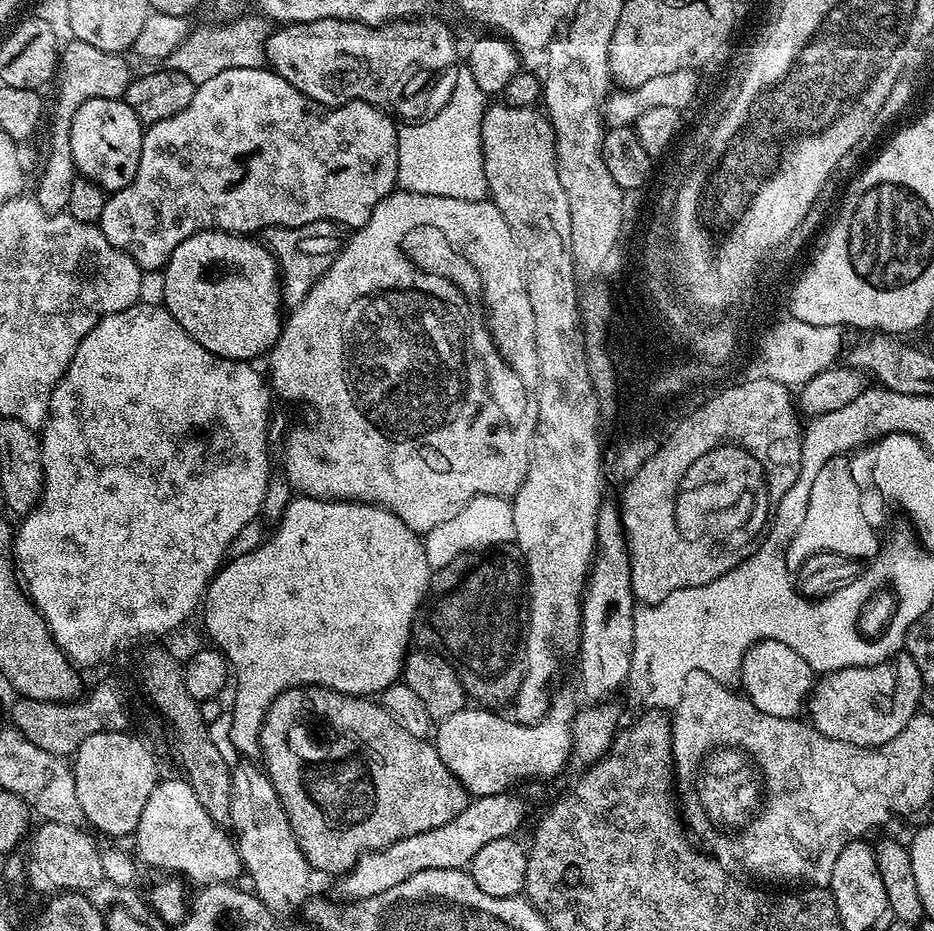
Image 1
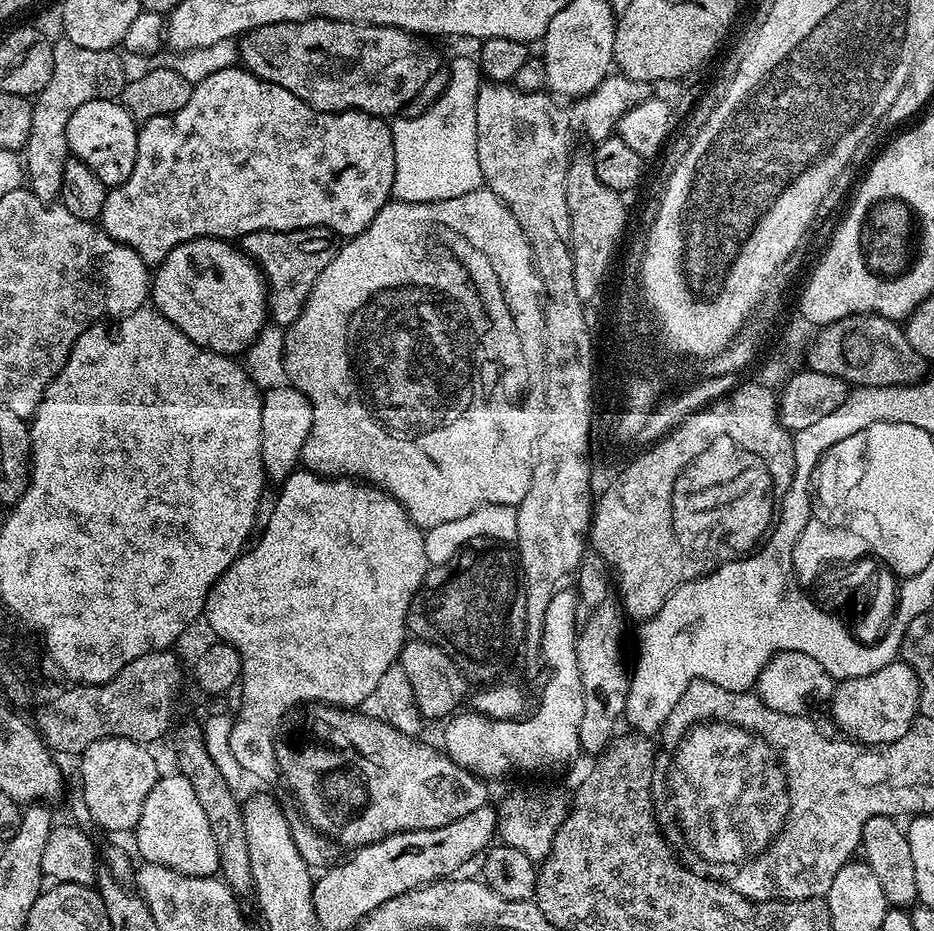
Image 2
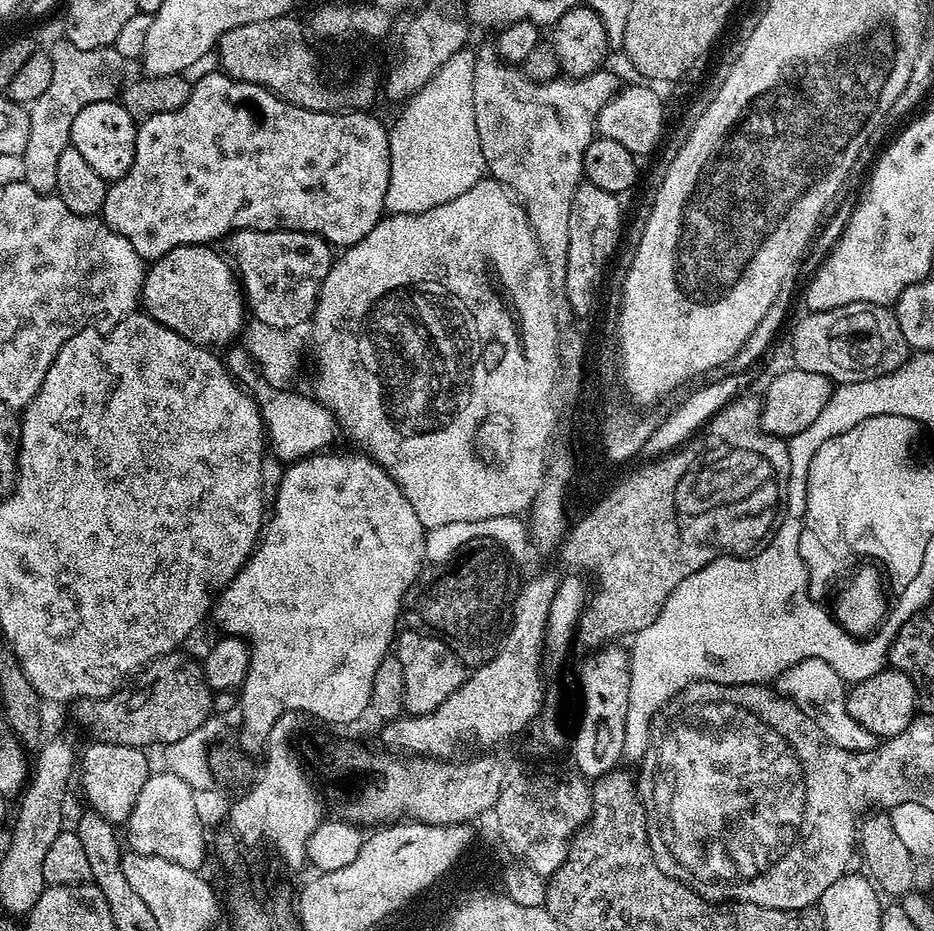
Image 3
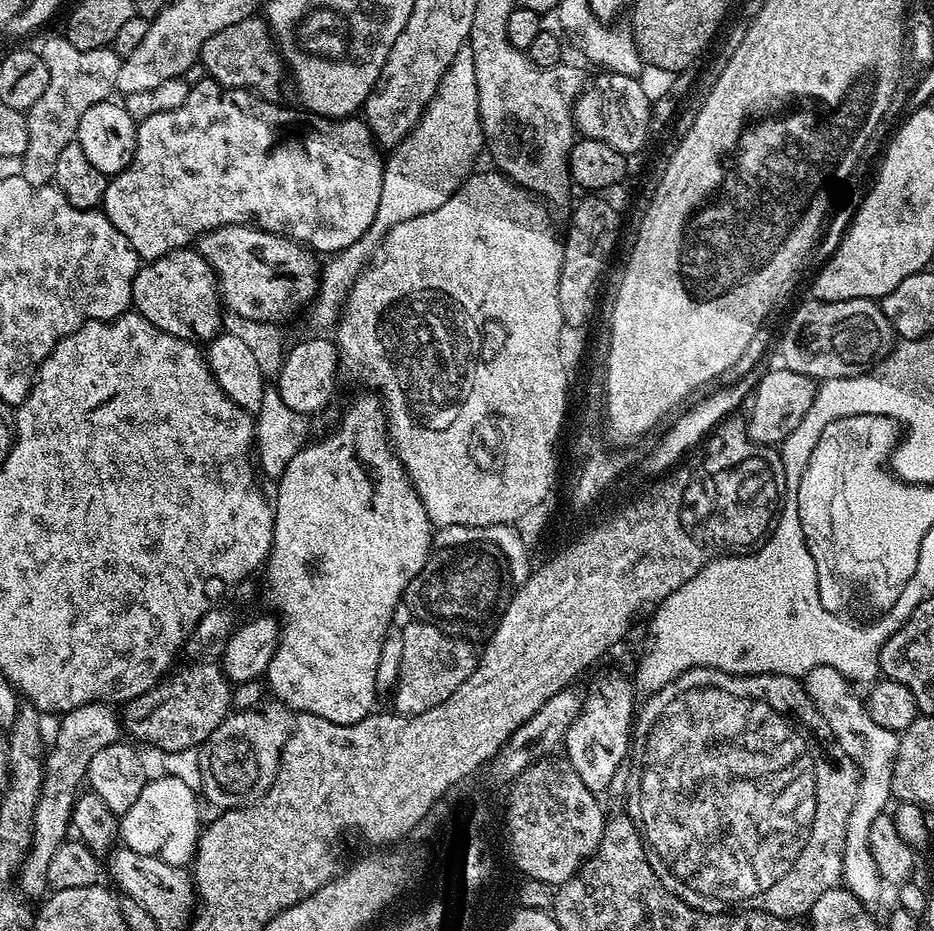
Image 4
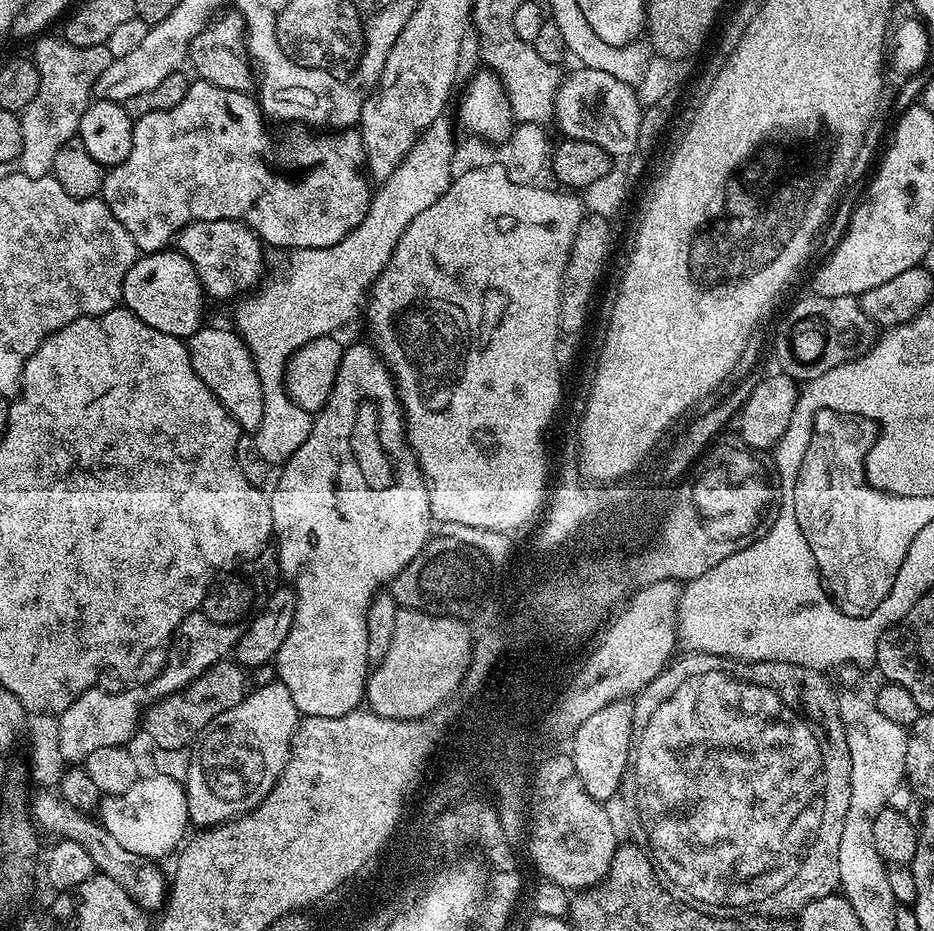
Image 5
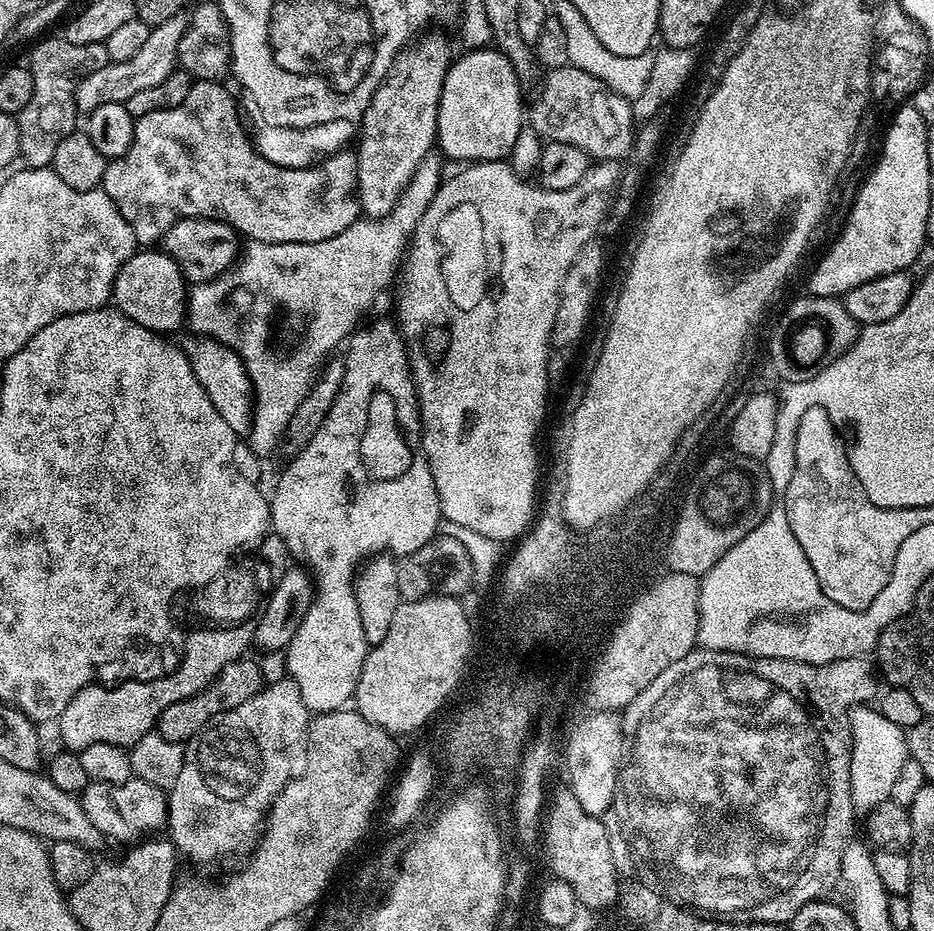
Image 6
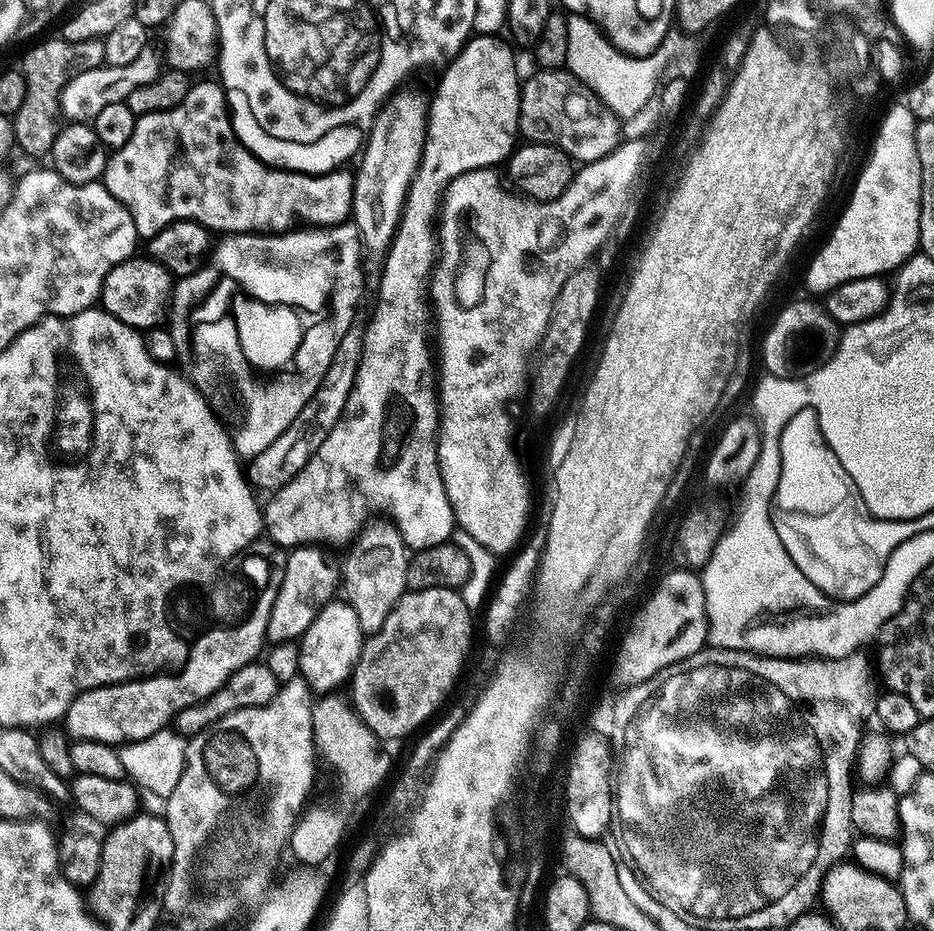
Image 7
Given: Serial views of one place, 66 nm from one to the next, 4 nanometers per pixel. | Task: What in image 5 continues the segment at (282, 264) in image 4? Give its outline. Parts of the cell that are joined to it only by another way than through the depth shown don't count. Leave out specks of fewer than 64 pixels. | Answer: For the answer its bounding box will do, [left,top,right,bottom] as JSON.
[174,220,265,300]

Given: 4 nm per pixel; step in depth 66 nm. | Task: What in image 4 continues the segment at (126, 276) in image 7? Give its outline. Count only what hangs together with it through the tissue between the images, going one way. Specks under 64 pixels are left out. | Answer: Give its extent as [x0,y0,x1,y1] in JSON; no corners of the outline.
[132,247,222,342]

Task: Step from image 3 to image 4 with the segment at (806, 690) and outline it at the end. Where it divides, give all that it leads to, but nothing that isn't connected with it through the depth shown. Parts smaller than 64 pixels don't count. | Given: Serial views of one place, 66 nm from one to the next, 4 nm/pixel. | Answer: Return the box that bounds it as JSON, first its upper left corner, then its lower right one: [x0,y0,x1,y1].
[803,666,900,909]

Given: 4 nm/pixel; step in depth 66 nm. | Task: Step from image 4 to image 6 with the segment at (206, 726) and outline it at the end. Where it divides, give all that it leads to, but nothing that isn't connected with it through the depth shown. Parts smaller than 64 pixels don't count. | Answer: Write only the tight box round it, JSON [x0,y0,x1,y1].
[158,658,266,745]

